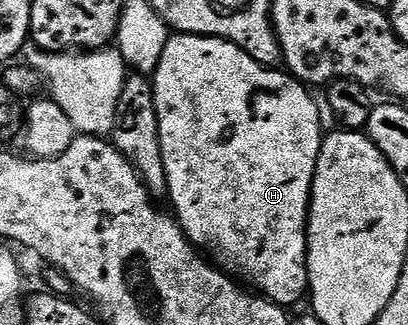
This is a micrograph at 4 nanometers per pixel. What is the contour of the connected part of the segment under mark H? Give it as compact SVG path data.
M183 33L173 34L169 38L162 52L160 64L154 72L152 92L158 113L162 165L166 165L168 199L170 204L172 203L171 210L174 212L176 222L184 231L184 236L221 271L243 281L249 288L259 292L263 298L279 303L285 309L292 309L303 295L305 298L309 294L308 204L312 198L312 178L316 172L316 162L322 142L318 106L315 105L313 92L299 79L293 79L283 70L263 67L258 61L254 61L254 57L246 54L239 43L229 43L226 39L217 39L210 35Z

